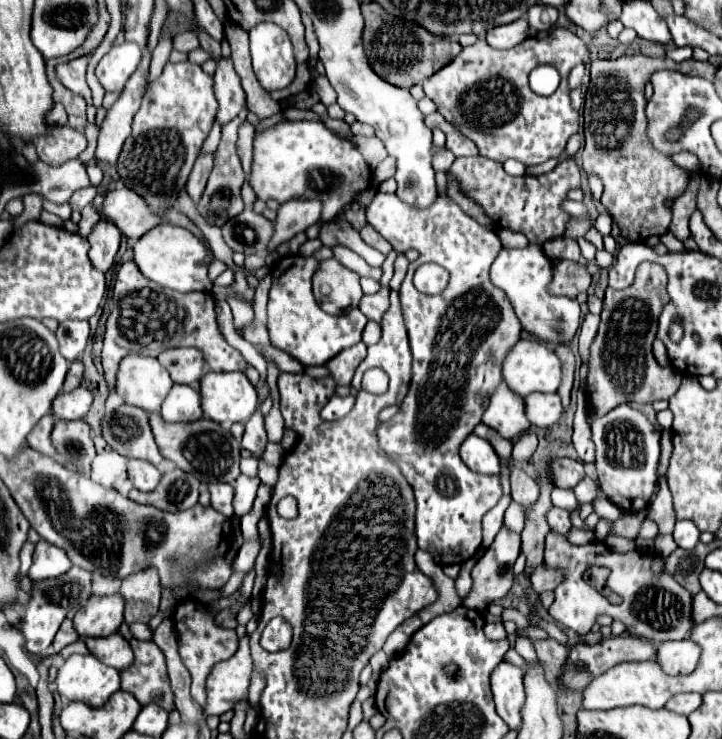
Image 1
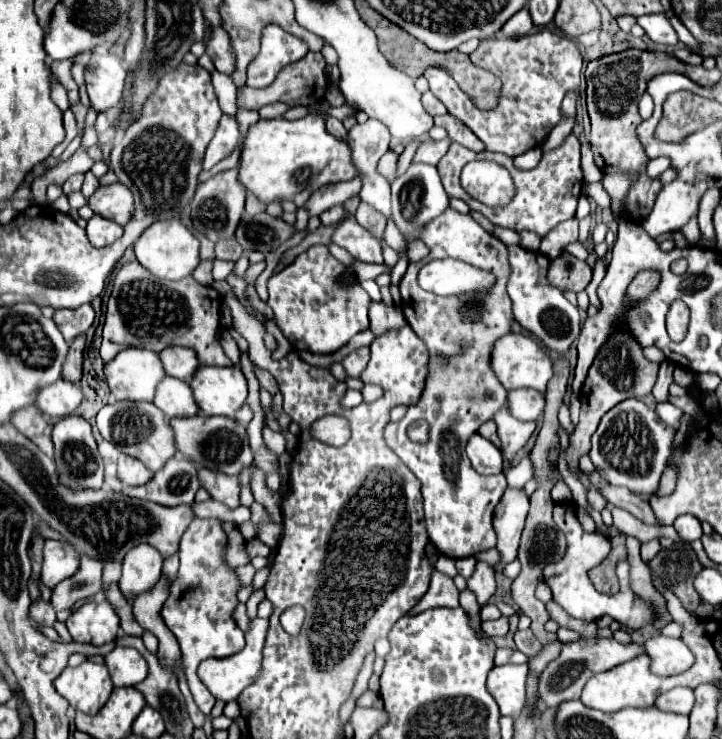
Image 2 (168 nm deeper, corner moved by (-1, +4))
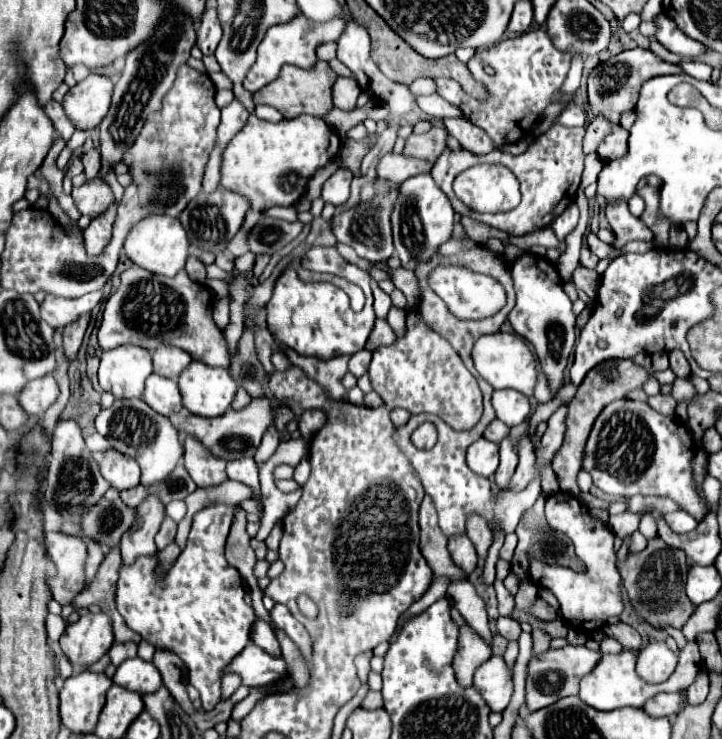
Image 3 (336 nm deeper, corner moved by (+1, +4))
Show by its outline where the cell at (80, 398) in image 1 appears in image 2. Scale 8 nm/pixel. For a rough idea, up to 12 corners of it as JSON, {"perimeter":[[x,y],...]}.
{"perimeter":[[56,381],[38,397],[48,417],[68,417],[82,403],[78,383]]}

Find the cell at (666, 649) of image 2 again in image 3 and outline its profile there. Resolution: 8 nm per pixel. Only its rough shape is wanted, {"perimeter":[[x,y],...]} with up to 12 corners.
{"perimeter":[[666,643],[638,653],[636,671],[646,683],[664,683],[678,657]]}

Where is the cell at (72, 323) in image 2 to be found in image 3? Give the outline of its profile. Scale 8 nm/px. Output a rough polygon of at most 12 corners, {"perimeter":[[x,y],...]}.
{"perimeter":[[102,291],[78,299],[46,295],[40,303],[42,319],[50,327],[72,323],[92,311]]}

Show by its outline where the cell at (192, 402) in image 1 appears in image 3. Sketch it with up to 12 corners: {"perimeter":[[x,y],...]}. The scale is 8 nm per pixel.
{"perimeter":[[160,375],[146,379],[146,405],[160,415],[182,409],[178,385]]}

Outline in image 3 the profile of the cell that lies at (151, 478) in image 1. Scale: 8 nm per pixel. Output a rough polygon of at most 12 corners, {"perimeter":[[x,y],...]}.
{"perimeter":[[116,449],[104,453],[100,473],[118,491],[140,483],[138,463]]}

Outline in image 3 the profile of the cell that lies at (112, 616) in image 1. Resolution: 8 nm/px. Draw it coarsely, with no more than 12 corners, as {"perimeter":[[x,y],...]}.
{"perimeter":[[104,613],[82,615],[60,637],[60,649],[88,669],[114,643]]}

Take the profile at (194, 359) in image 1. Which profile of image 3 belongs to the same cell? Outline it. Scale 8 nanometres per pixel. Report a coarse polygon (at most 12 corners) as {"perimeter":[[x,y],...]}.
{"perimeter":[[172,345],[152,353],[154,373],[178,379],[192,357]]}

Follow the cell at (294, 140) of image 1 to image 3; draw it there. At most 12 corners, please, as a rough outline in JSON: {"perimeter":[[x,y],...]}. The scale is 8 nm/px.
{"perimeter":[[250,115],[220,185],[254,211],[294,205],[330,161],[320,117]]}

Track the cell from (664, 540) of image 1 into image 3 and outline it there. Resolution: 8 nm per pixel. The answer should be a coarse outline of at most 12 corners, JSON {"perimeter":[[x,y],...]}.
{"perimeter":[[650,513],[640,519],[640,531],[646,539],[656,537],[656,519]]}

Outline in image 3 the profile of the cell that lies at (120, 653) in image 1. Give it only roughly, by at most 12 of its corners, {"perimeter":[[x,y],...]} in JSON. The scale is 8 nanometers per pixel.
{"perimeter":[[140,657],[126,659],[114,683],[146,695],[162,687],[160,671]]}

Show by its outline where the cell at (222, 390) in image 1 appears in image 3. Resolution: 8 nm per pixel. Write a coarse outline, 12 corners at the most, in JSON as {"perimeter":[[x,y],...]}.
{"perimeter":[[192,361],[178,377],[190,413],[218,417],[238,385],[228,369]]}

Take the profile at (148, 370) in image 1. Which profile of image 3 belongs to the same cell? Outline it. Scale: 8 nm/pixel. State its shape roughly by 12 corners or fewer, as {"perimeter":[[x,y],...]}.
{"perimeter":[[138,345],[102,353],[98,381],[116,399],[140,397],[152,355]]}

